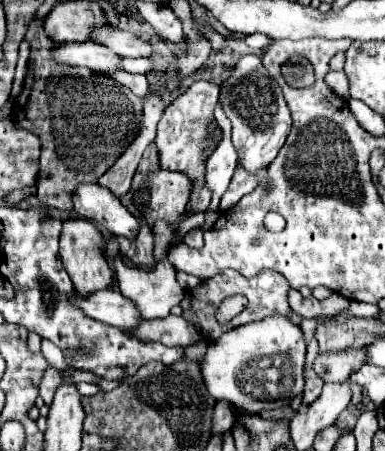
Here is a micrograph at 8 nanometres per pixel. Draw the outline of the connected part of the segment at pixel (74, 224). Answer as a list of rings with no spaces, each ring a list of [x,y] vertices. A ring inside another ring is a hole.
[[[70,219],[64,221],[64,229],[60,235],[60,259],[64,269],[68,271],[74,287],[82,295],[90,295],[92,291],[108,289],[114,283],[114,271],[108,267],[106,257],[102,255],[98,243],[102,243],[102,233],[94,227],[92,221],[86,219]]]

